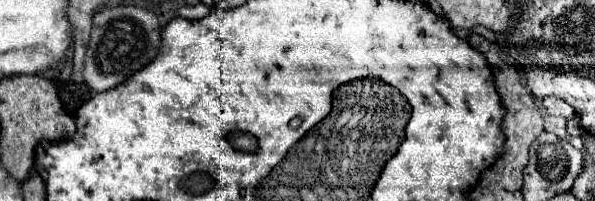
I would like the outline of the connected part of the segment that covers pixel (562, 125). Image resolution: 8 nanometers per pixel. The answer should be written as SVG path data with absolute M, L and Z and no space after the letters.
M544 115L544 131L556 133L560 139L568 139L568 133L566 133L566 119L564 119L564 117Z

